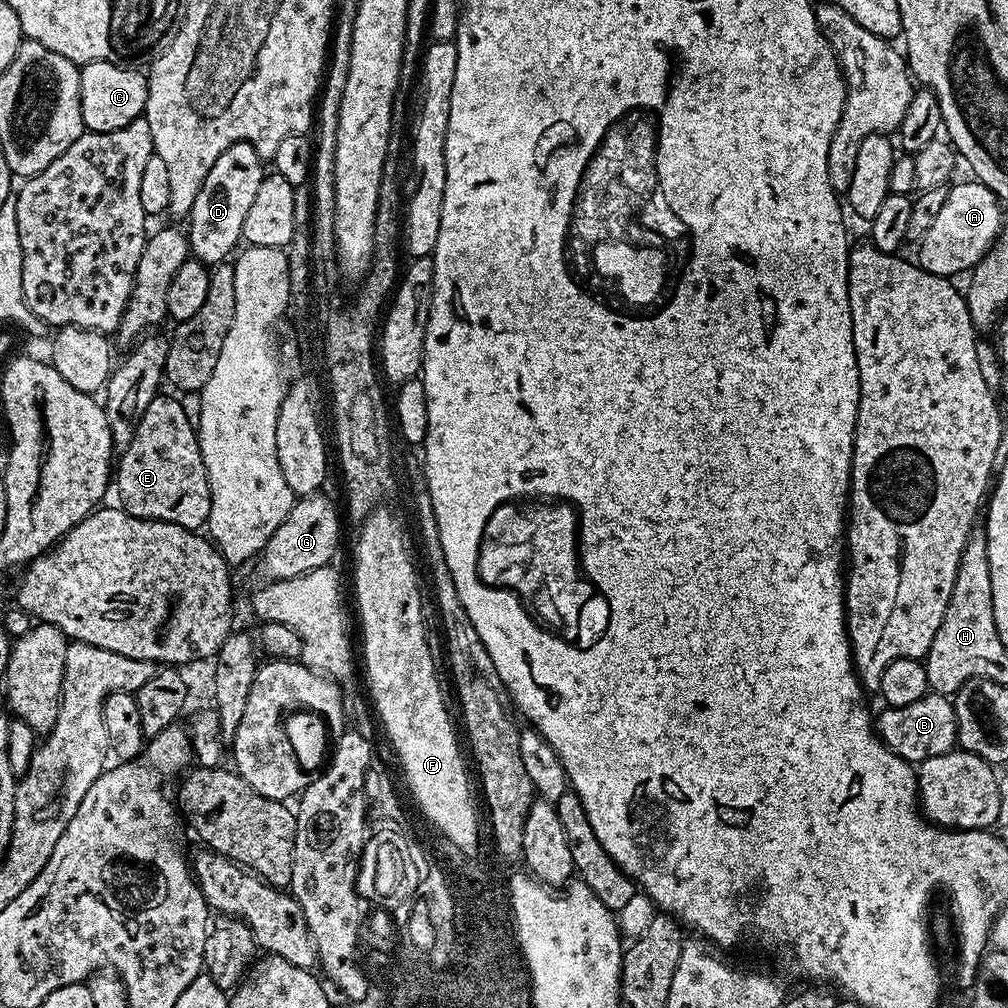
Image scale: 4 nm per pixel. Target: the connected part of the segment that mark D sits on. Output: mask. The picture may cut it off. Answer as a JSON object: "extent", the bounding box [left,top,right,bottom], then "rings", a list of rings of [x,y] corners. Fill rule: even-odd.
{"extent":[186,140,266,266],"rings":[[[248,140],[234,142],[234,146],[222,150],[218,162],[210,166],[210,174],[206,174],[206,182],[202,182],[198,198],[194,198],[192,215],[186,220],[188,247],[195,259],[215,266],[225,263],[237,251],[236,243],[241,243],[244,235],[242,222],[258,195],[258,186],[262,186],[266,175],[264,168],[265,161]]]}

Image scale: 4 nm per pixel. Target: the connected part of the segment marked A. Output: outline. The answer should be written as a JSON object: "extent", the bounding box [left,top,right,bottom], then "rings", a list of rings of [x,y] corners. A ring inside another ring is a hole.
{"extent":[918,182,1002,278],"rings":[[[979,182],[971,183],[953,183],[948,188],[948,197],[946,202],[942,202],[942,210],[934,217],[930,230],[926,230],[926,234],[918,242],[918,263],[930,274],[956,278],[959,272],[971,273],[977,262],[992,249],[996,237],[1002,231],[1000,201],[986,185]]]}

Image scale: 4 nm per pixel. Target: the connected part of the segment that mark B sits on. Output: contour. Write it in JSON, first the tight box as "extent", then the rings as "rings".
{"extent":[875,690,957,766],"rings":[[[930,690],[918,698],[918,702],[910,702],[910,706],[885,707],[883,711],[881,716],[875,717],[875,731],[888,749],[913,766],[919,766],[926,758],[938,758],[938,754],[946,754],[957,747],[956,705],[949,697]]]}

